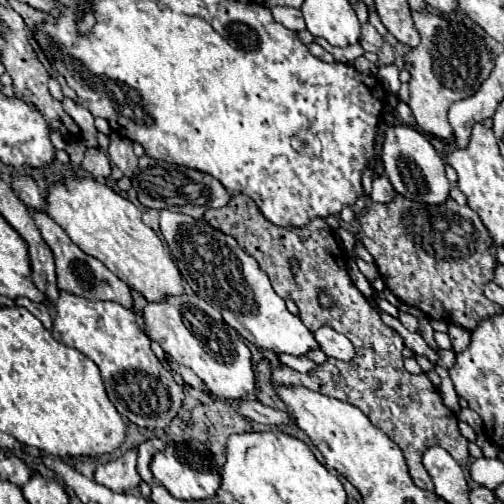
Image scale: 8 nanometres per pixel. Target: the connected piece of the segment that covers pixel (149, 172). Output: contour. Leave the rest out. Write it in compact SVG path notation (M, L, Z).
M142 155L138 161L138 167L132 175L132 187L136 189L138 201L148 207L148 209L170 209L178 213L192 215L194 219L200 219L206 209L210 207L222 207L228 203L228 191L222 187L218 179L214 179L208 173L190 169L190 167L180 167L174 163L166 161L156 161L148 155Z

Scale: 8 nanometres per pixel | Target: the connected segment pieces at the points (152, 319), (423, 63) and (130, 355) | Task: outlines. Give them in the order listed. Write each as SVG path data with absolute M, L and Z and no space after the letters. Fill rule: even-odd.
M194 293L170 297L166 303L148 303L142 311L150 329L150 339L156 339L160 347L176 361L190 367L210 391L214 399L242 399L254 391L256 379L252 379L252 353L240 339L238 331L224 323L220 311L208 305Z
M412 13L414 25L422 37L420 47L410 49L404 57L406 69L410 71L410 109L416 117L418 127L424 133L430 133L438 139L450 139L452 127L448 123L448 109L454 101L466 99L478 91L478 87L488 79L494 59L484 45L484 39L478 37L466 25L454 23L450 29L450 21L436 13Z
M62 291L56 301L52 337L82 351L100 367L110 401L128 421L146 429L164 429L178 415L184 387L160 365L150 349L150 339L136 325L136 315L126 307L112 301L88 301Z

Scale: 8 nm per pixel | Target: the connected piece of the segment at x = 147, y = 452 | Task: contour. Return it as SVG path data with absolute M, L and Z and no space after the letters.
M150 439L150 441L146 441L138 447L138 465L136 465L136 469L138 469L138 475L142 477L142 481L148 483L148 485L156 483L156 479L150 471L150 457L154 457L158 451L164 451L164 447L166 447L166 443L160 441L160 439Z

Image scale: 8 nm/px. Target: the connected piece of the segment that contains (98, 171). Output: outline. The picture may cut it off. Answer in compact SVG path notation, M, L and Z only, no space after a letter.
M86 149L86 155L82 159L82 167L92 175L92 177L108 177L110 175L110 161L106 153L100 149Z

